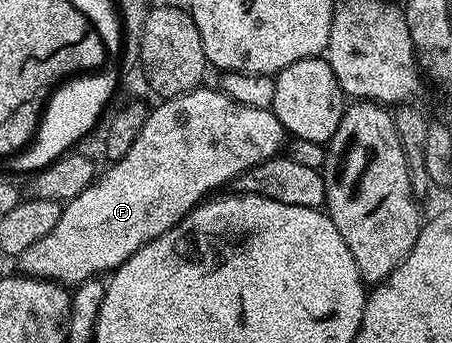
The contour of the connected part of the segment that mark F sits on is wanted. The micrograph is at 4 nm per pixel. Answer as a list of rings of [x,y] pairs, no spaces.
[[[197,88],[191,90],[189,94],[183,94],[177,98],[165,98],[159,104],[157,110],[153,109],[148,115],[146,124],[142,124],[142,132],[138,132],[138,136],[134,140],[134,144],[130,144],[130,152],[126,152],[126,156],[122,156],[122,160],[111,163],[107,167],[108,170],[99,175],[95,179],[93,185],[88,186],[78,196],[74,196],[69,202],[63,203],[60,219],[58,224],[54,224],[54,228],[46,236],[42,236],[42,240],[38,240],[38,244],[30,244],[30,248],[26,248],[24,254],[19,255],[18,262],[25,275],[29,278],[48,278],[51,282],[58,282],[65,288],[75,288],[84,282],[87,278],[95,278],[97,276],[107,275],[120,267],[123,262],[130,256],[134,256],[134,252],[138,252],[138,248],[142,248],[150,240],[154,240],[158,236],[162,236],[170,228],[178,225],[185,216],[205,201],[219,186],[224,186],[227,182],[235,183],[241,174],[245,174],[250,168],[254,168],[258,164],[262,164],[266,160],[277,157],[281,153],[280,150],[284,146],[284,138],[286,139],[286,131],[283,124],[274,117],[271,110],[263,110],[262,108],[250,108],[246,104],[238,104],[234,100],[230,100],[230,96],[226,96],[223,90],[213,88],[213,90],[204,90],[205,88]]]

